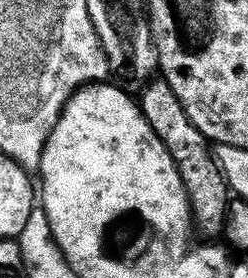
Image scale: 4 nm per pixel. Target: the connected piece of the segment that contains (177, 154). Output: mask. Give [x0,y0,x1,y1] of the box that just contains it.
[139,77,231,236]

